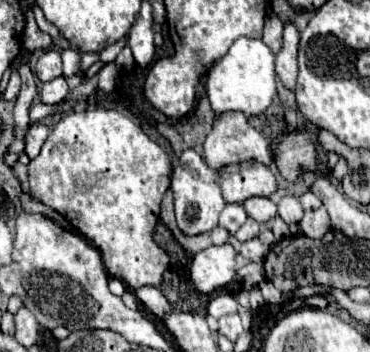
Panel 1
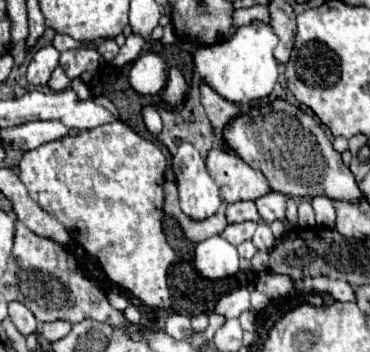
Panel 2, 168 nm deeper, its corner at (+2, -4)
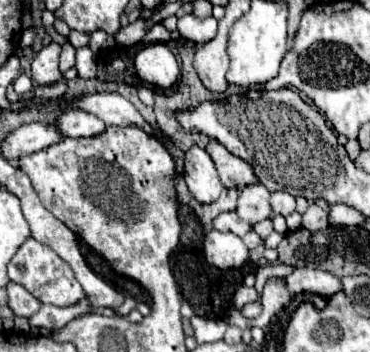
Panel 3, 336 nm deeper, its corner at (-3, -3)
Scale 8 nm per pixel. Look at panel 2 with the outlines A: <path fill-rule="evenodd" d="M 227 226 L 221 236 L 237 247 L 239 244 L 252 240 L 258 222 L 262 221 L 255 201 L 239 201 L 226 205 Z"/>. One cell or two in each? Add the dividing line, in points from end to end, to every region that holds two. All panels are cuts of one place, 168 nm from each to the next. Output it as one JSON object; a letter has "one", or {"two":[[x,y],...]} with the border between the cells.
{"A":{"two":[[257,222],[245,220],[228,223]]}}

